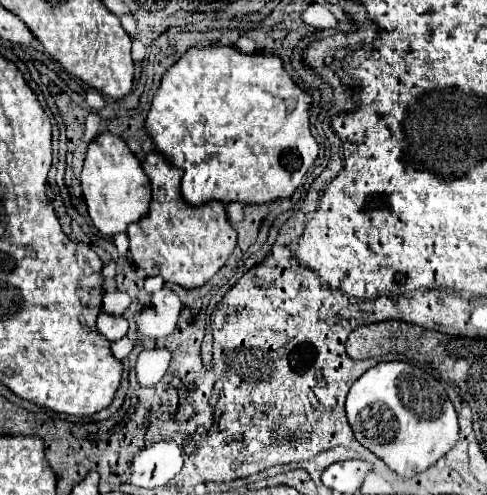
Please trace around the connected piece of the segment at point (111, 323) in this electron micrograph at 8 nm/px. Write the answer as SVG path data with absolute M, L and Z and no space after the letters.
M99 314L97 318L97 330L107 340L119 340L127 334L127 320L125 318L111 318L109 314Z

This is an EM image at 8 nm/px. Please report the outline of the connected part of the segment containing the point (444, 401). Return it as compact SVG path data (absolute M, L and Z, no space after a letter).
M381 362L369 368L351 386L345 410L355 438L403 478L431 468L459 440L457 412L445 388L409 362Z

